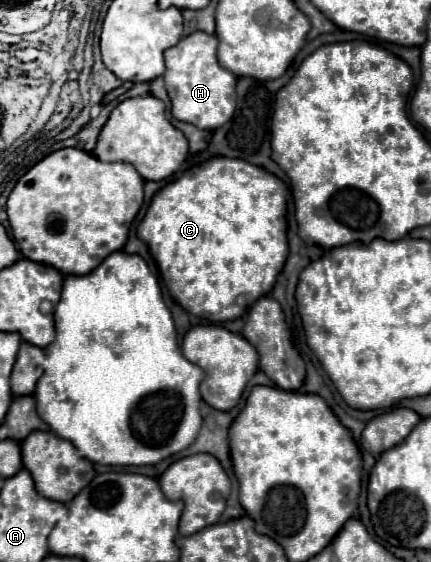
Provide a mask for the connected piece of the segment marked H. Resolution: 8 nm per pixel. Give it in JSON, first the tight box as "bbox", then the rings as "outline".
{"bbox":[163,31,237,131],"outline":[[[195,31],[165,51],[167,69],[163,77],[171,99],[173,117],[209,131],[225,125],[233,117],[237,99],[235,95],[237,77],[219,65],[217,45],[219,41],[215,35]]]}

